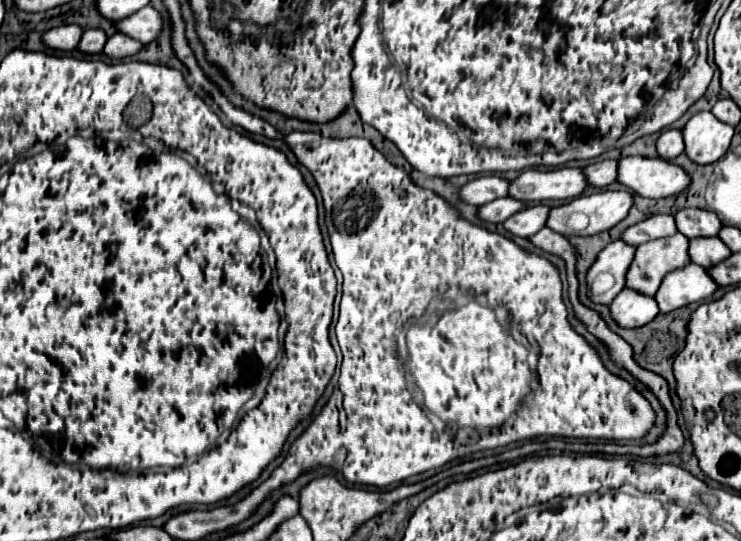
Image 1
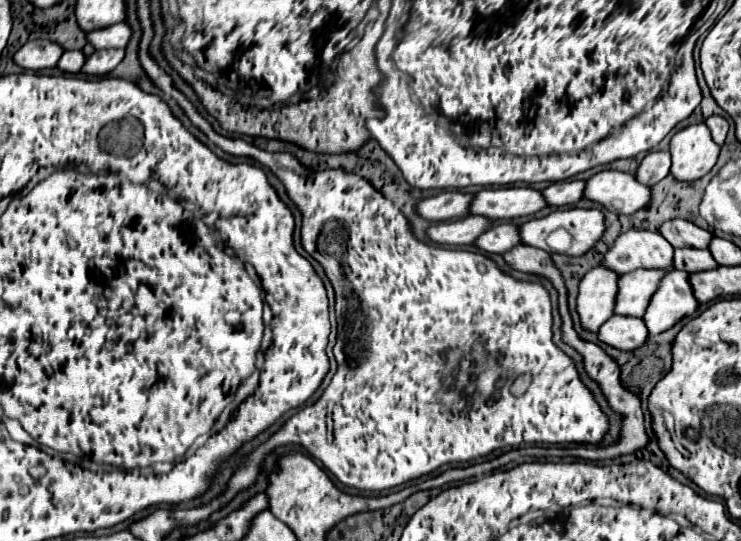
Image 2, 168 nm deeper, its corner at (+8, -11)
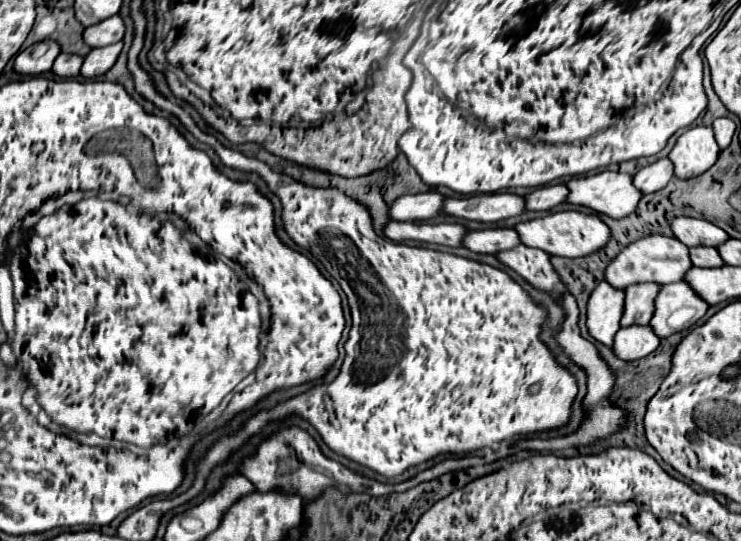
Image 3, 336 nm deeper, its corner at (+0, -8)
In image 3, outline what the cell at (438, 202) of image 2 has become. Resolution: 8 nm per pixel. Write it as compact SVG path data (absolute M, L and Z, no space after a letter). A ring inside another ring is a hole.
M418 193L418 195L404 195L398 197L390 209L388 217L392 221L422 221L430 219L440 213L444 197L440 193Z

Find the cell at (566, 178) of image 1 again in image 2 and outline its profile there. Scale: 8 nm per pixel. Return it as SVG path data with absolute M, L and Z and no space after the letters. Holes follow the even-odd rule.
M526 186L512 188L492 188L476 194L472 204L472 214L488 216L492 220L510 220L520 216L530 216L548 206L542 192Z

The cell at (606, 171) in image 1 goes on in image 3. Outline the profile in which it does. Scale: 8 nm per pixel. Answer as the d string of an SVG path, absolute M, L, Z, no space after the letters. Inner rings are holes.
M548 185L534 189L524 197L526 211L550 211L552 207L566 201L566 185Z

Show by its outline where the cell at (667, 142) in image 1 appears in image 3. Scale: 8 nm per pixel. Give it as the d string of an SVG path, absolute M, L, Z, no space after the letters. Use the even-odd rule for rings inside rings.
M658 159L656 163L652 163L652 165L644 167L644 169L640 169L640 171L634 175L632 183L634 183L634 187L636 187L640 193L644 193L644 195L654 193L654 191L660 191L662 187L668 185L668 181L670 181L672 175L674 175L674 169L672 169L672 167L674 167L674 165L672 165L670 159Z

